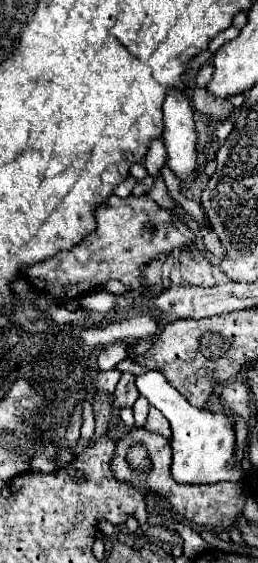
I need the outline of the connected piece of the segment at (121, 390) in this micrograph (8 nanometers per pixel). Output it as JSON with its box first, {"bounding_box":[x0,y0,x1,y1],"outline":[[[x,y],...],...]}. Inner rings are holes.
{"bounding_box":[110,372,140,424],"outline":[[[122,372],[120,382],[116,386],[116,392],[114,392],[114,404],[112,404],[112,416],[110,416],[112,424],[120,422],[120,410],[122,408],[132,408],[139,398],[140,393],[135,386],[135,380],[134,374]]]}

